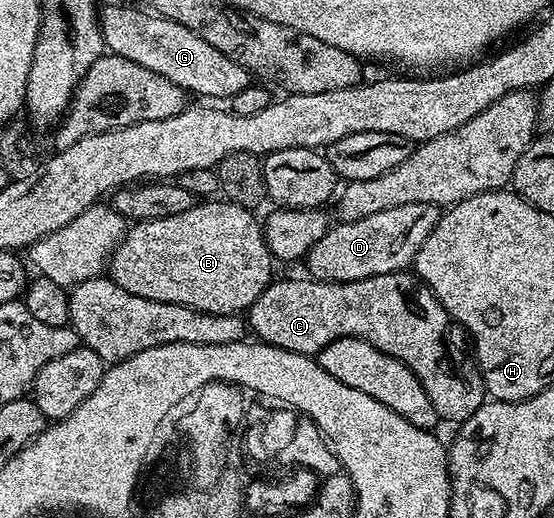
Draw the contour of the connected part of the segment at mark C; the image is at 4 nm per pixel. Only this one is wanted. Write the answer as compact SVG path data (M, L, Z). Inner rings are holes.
M412 271L379 274L375 278L363 278L355 282L304 279L274 279L265 287L263 294L255 298L247 310L247 328L252 335L253 332L257 335L254 337L260 343L316 357L331 342L343 336L358 336L360 340L371 342L371 346L383 350L383 354L403 361L413 371L423 390L427 390L427 398L431 398L431 406L435 406L442 421L460 422L471 418L471 414L475 414L475 410L486 403L485 383L465 329L453 322L433 291L421 283L421 279Z

